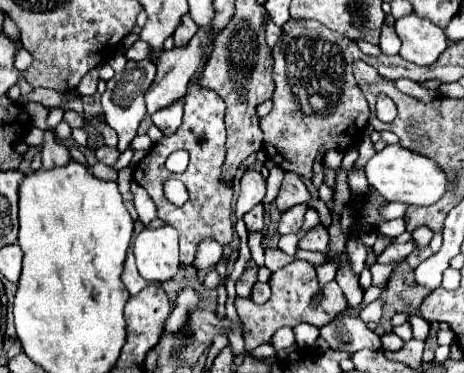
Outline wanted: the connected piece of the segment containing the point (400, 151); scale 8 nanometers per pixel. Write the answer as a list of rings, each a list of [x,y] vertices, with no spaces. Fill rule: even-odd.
[[[387,145],[383,151],[375,153],[365,165],[365,175],[369,185],[387,201],[425,205],[425,207],[437,203],[443,197],[447,185],[445,173],[441,171],[441,167],[437,167],[433,159],[403,149],[401,145]]]

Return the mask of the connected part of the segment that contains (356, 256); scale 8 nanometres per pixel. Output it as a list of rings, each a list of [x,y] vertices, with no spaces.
[[[351,239],[347,243],[347,251],[351,255],[351,261],[353,261],[353,271],[361,273],[361,269],[365,267],[365,259],[367,259],[367,247],[361,239]]]

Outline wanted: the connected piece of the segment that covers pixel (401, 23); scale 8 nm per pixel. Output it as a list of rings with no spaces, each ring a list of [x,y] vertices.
[[[409,13],[395,23],[401,39],[399,55],[417,65],[431,65],[447,49],[445,31],[417,13]]]

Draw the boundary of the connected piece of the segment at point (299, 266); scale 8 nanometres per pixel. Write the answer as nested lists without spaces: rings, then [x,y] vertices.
[[[293,261],[285,269],[275,271],[269,279],[269,285],[273,289],[273,295],[263,305],[249,305],[249,299],[237,299],[235,301],[239,319],[245,325],[243,339],[245,339],[245,351],[247,353],[253,351],[255,347],[263,345],[263,343],[271,343],[271,337],[275,335],[275,331],[285,327],[285,325],[295,327],[299,323],[311,323],[311,325],[321,327],[321,325],[327,325],[329,321],[333,321],[337,313],[347,309],[347,299],[345,299],[341,287],[335,283],[327,283],[323,287],[323,295],[325,295],[323,305],[319,305],[317,309],[311,309],[309,303],[311,303],[313,295],[319,291],[319,283],[317,283],[317,275],[315,275],[313,265],[307,261]]]

